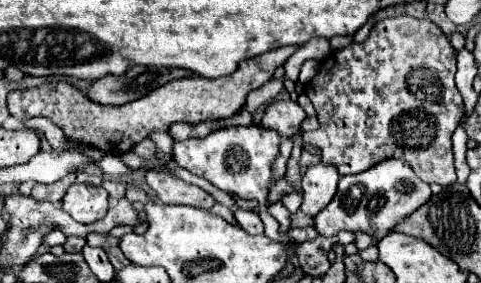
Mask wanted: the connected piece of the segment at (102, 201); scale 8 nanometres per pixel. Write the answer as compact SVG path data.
M72 185L62 199L62 209L78 223L96 223L108 211L108 193L102 187Z

